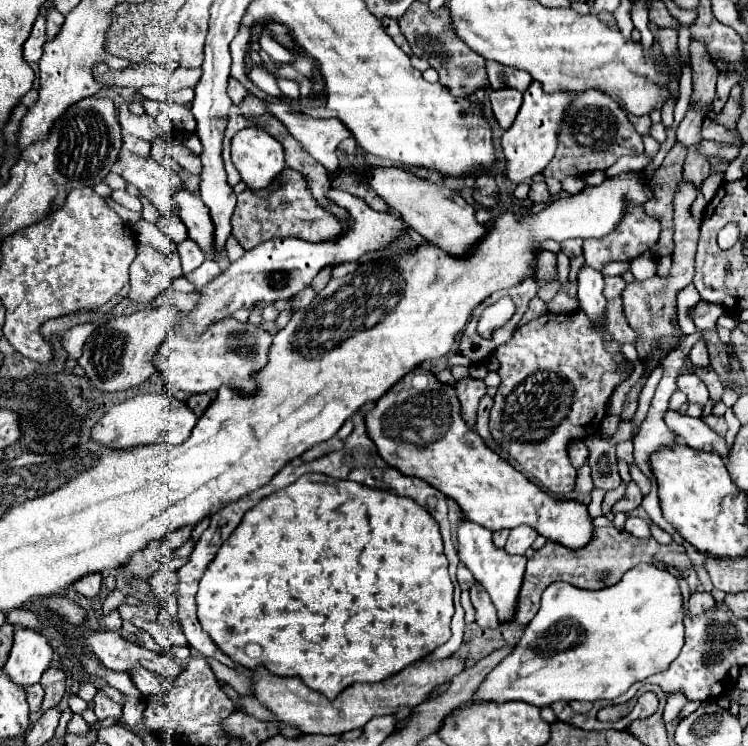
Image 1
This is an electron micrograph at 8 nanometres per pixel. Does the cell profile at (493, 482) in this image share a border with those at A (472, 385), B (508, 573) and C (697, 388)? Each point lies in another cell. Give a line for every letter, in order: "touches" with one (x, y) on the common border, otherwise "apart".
A: touches (460, 409)
B: touches (478, 524)
C: apart

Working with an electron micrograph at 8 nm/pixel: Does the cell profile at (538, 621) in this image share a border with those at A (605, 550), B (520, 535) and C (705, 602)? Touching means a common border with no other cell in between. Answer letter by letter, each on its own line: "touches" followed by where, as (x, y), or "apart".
A: touches (583, 588)
B: apart
C: touches (685, 605)

